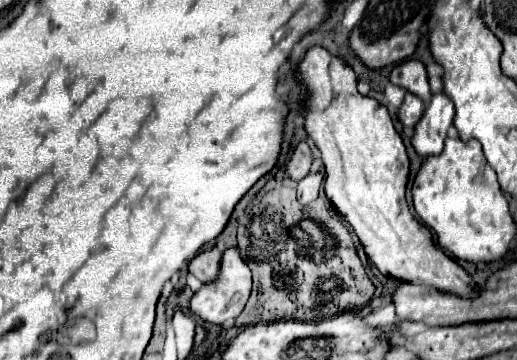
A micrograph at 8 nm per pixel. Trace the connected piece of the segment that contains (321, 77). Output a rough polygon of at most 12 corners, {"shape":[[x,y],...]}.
{"shape":[[322,46],[296,68],[326,196],[384,276],[480,290],[404,196],[386,106]]}

